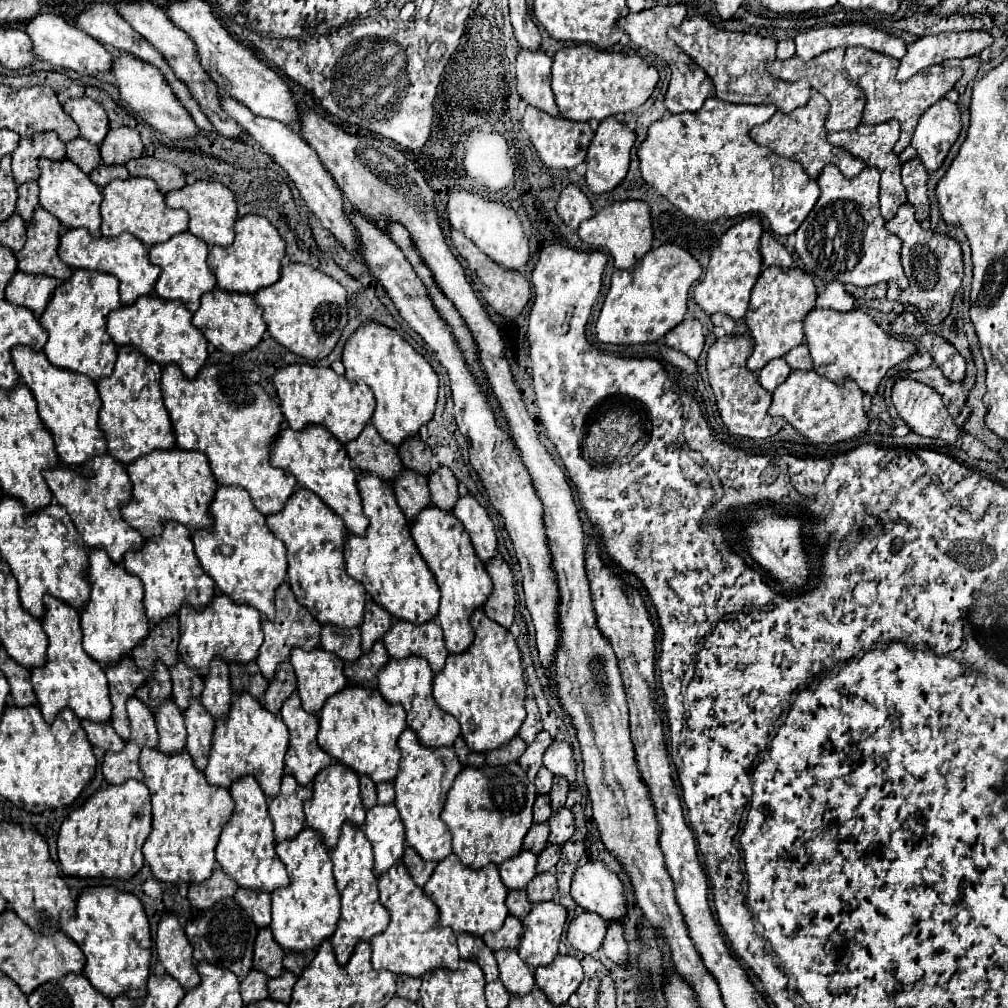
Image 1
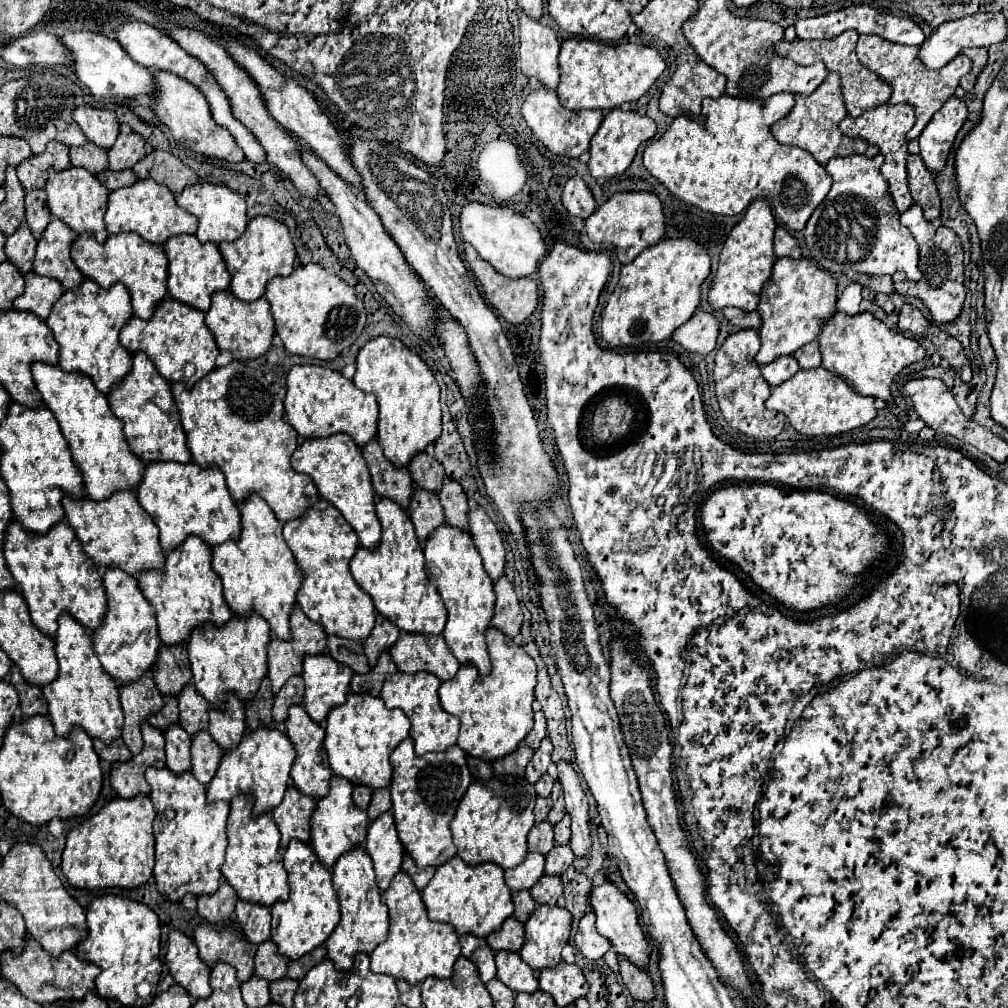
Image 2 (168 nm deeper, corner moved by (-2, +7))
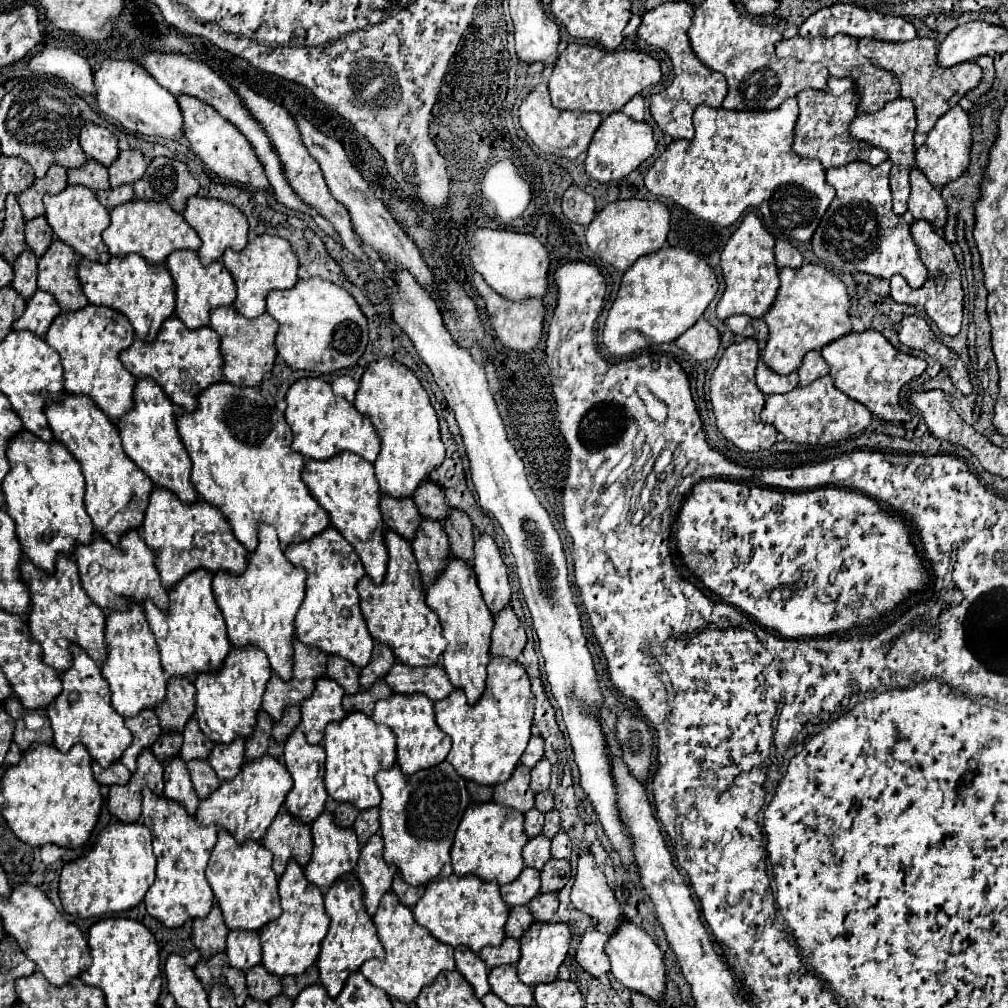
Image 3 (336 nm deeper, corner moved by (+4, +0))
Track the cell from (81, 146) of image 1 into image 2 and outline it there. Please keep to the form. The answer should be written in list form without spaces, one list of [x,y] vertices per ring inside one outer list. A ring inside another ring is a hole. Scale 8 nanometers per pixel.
[[[86,143],[84,147],[70,147],[70,163],[96,175],[108,169],[108,153],[92,143]]]

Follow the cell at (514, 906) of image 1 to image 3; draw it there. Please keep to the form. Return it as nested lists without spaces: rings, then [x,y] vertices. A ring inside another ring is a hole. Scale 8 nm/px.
[[[510,908],[510,916],[506,922],[506,936],[520,938],[532,922],[534,922],[534,918],[528,908]]]

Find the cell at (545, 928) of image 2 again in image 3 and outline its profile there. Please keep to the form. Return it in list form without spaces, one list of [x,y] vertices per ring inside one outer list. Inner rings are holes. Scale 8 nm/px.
[[[532,922],[532,926],[524,932],[520,946],[522,956],[516,964],[518,978],[528,986],[536,986],[540,982],[552,982],[556,980],[558,966],[564,962],[570,946],[570,926],[562,922]]]

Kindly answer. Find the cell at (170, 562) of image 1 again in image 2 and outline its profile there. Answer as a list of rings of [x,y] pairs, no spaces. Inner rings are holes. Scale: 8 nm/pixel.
[[[196,535],[188,537],[184,545],[166,555],[164,573],[140,573],[138,585],[144,597],[156,609],[160,639],[168,647],[188,641],[190,633],[198,625],[212,623],[216,627],[222,627],[232,617],[232,611],[222,597],[222,581],[212,569],[212,551]]]

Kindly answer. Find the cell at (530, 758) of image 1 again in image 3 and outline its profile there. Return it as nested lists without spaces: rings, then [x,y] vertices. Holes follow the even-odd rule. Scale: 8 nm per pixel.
[[[542,758],[534,768],[532,768],[532,780],[530,780],[530,788],[534,792],[544,792],[550,784],[550,762],[546,758]]]

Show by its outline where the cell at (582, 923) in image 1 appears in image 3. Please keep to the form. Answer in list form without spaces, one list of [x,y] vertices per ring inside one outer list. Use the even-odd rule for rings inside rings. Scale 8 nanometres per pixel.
[[[590,926],[580,938],[576,950],[576,962],[592,976],[602,976],[610,972],[610,962],[604,952],[606,942],[608,942],[608,932],[602,926]]]

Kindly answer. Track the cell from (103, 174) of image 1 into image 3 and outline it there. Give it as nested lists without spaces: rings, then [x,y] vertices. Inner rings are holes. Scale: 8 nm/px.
[[[122,186],[122,188],[108,188],[108,190],[98,190],[96,192],[98,200],[106,206],[106,210],[112,210],[116,208],[118,204],[124,204],[124,202],[130,202],[134,198],[134,190],[132,186]]]

